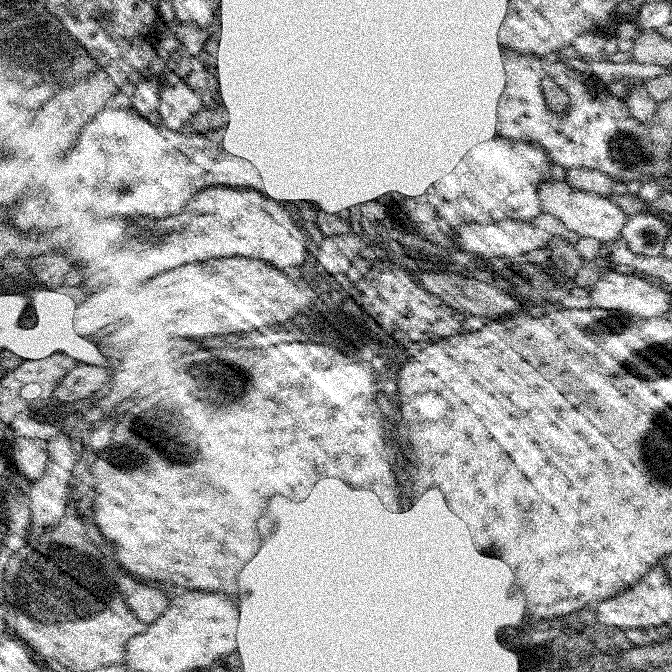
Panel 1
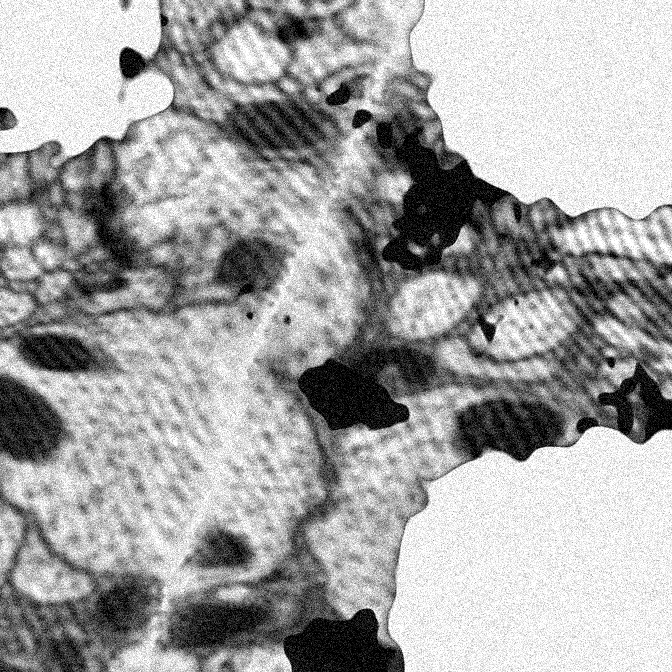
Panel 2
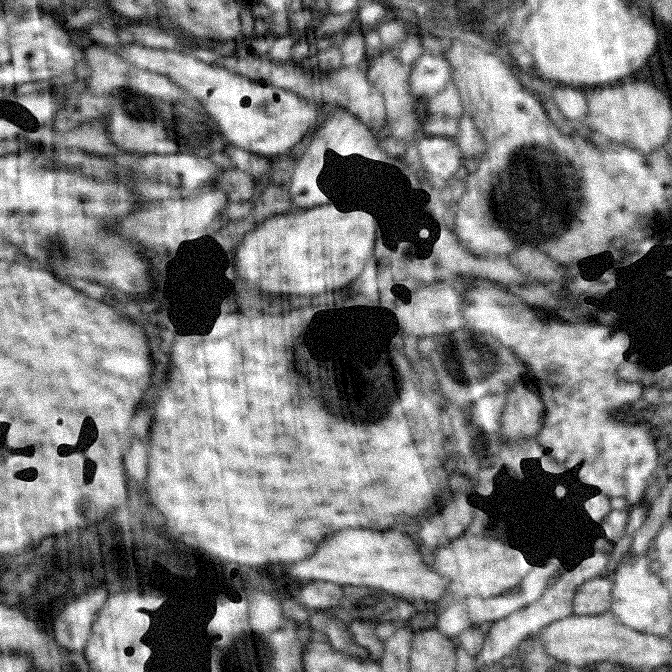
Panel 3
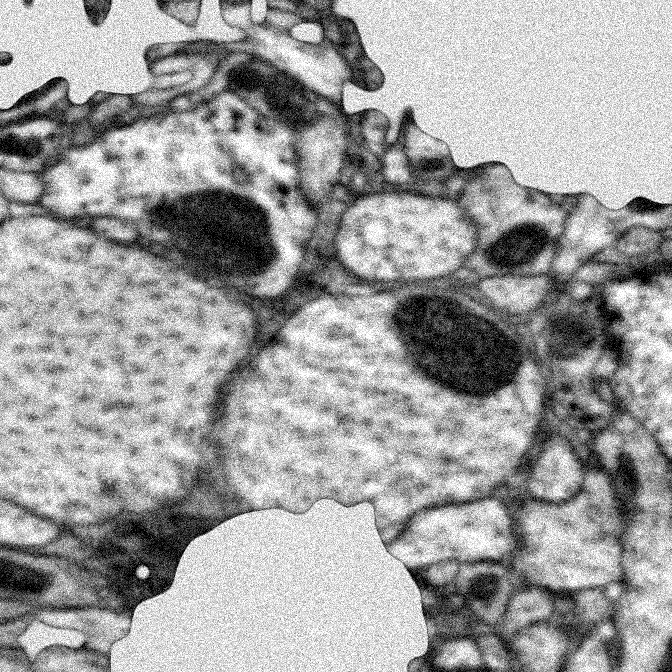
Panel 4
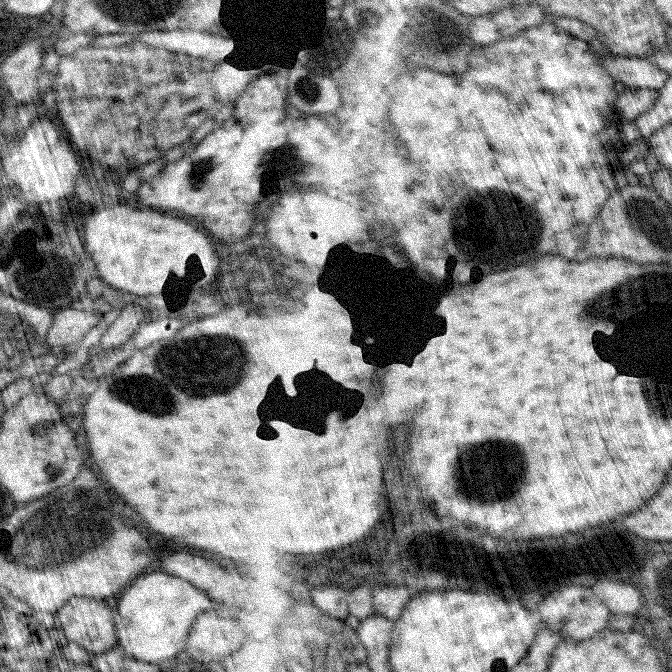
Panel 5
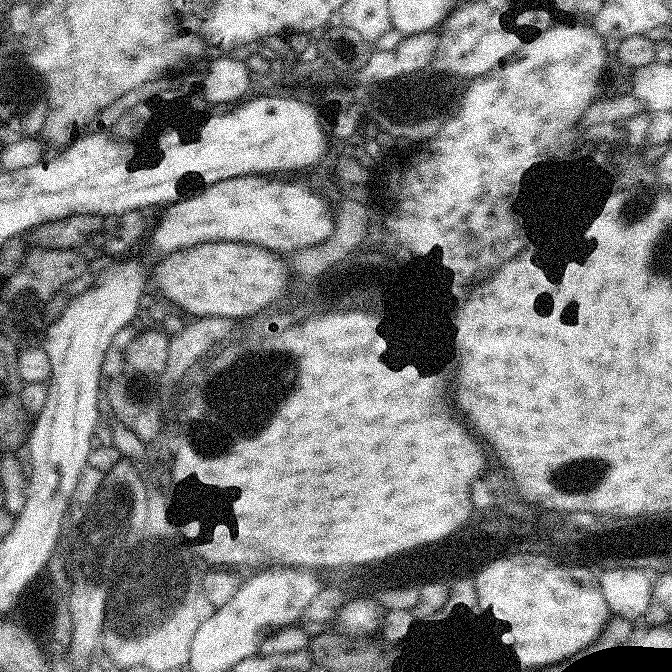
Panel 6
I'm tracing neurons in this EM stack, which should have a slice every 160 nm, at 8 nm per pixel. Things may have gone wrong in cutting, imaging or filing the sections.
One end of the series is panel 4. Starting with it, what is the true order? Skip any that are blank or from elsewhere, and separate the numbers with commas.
4, 3, 1, 6, 2, 5

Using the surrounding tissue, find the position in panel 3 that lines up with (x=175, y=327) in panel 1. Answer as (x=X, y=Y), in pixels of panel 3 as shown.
(x=365, y=268)

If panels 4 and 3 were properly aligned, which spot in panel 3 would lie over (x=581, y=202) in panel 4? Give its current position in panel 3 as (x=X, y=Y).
(x=455, y=214)

